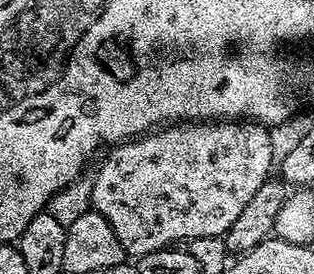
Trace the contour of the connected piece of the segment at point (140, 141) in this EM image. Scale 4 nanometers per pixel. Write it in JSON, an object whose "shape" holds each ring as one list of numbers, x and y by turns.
{"shape":[[256,120,218,121,222,122,164,124,115,143,109,149,112,151,97,168,92,182,90,206,114,228,118,240,122,240,125,255,139,256,196,237,227,235,246,204,254,200,254,192,268,181,274,170,272,134,268,131,271,129]]}

